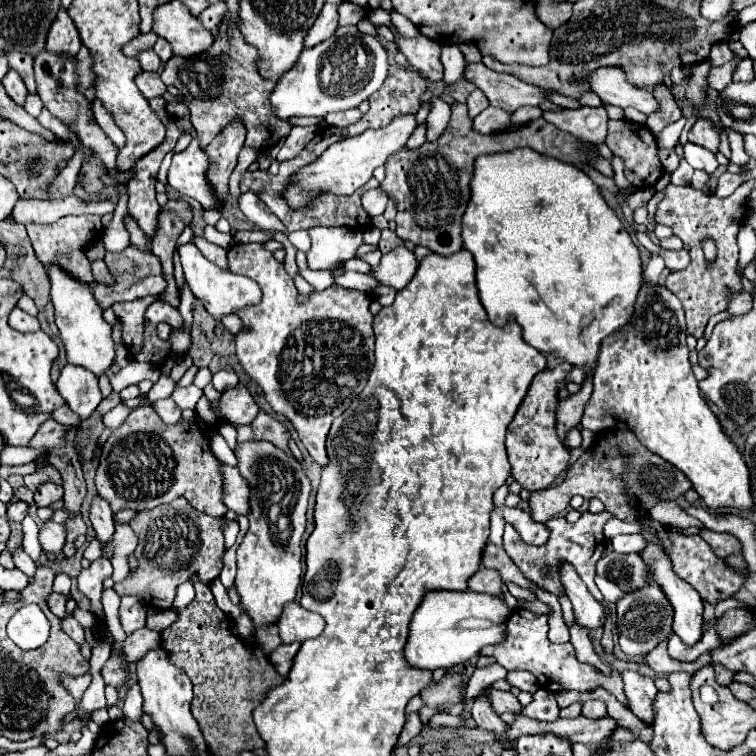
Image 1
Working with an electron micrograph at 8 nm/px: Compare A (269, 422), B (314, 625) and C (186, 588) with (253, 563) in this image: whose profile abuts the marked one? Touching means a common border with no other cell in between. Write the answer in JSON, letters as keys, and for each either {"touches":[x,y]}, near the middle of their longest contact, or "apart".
{"A":{"touches":[274,445]},"B":{"touches":[282,610]},"C":"apart"}

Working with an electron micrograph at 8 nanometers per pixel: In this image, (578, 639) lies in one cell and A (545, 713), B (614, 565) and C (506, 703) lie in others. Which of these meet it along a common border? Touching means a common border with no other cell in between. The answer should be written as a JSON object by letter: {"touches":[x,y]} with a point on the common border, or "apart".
{"A":"apart","B":"apart","C":"apart"}

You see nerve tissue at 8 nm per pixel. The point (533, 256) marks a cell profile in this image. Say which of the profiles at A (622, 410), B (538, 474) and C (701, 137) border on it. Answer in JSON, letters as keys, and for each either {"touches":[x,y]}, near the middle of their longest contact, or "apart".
{"A":{"touches":[612,332]},"B":{"touches":[568,362]},"C":"apart"}

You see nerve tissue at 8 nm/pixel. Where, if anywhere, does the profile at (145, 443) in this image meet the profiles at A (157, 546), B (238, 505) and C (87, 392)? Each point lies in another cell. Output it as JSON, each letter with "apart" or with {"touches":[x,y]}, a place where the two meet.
{"A":{"touches":[188,503]},"B":{"touches":[223,487]},"C":"apart"}

